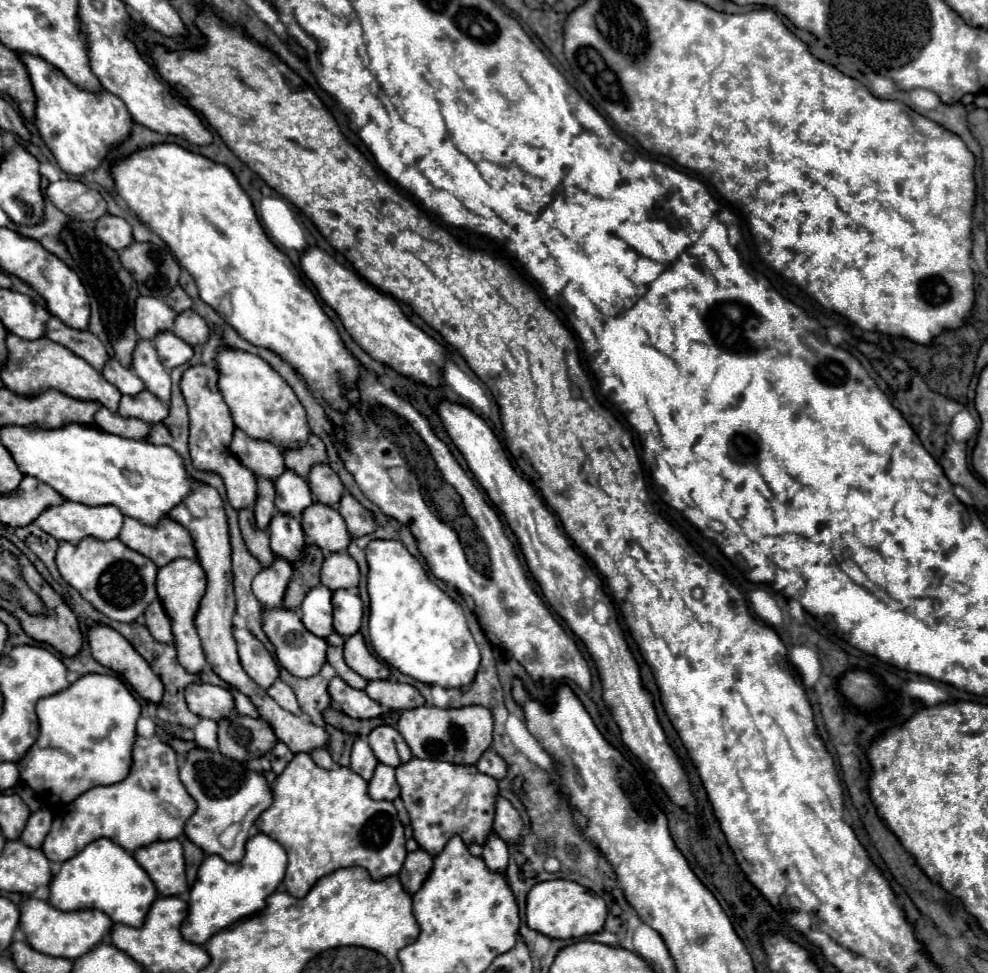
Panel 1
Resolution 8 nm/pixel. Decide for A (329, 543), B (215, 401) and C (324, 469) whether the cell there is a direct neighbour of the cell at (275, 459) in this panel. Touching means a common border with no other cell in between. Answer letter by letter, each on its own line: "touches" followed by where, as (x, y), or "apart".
A: apart
B: touches (237, 457)
C: apart

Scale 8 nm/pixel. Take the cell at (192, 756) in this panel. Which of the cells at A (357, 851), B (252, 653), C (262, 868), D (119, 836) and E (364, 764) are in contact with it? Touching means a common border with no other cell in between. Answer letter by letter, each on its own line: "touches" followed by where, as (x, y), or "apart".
A: touches (266, 808)
B: apart
C: touches (227, 860)
D: touches (189, 794)
E: apart

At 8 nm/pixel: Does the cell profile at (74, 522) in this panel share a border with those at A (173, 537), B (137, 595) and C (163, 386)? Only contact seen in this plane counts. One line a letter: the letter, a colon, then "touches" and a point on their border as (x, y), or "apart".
A: touches (121, 527)
B: touches (88, 536)
C: apart

